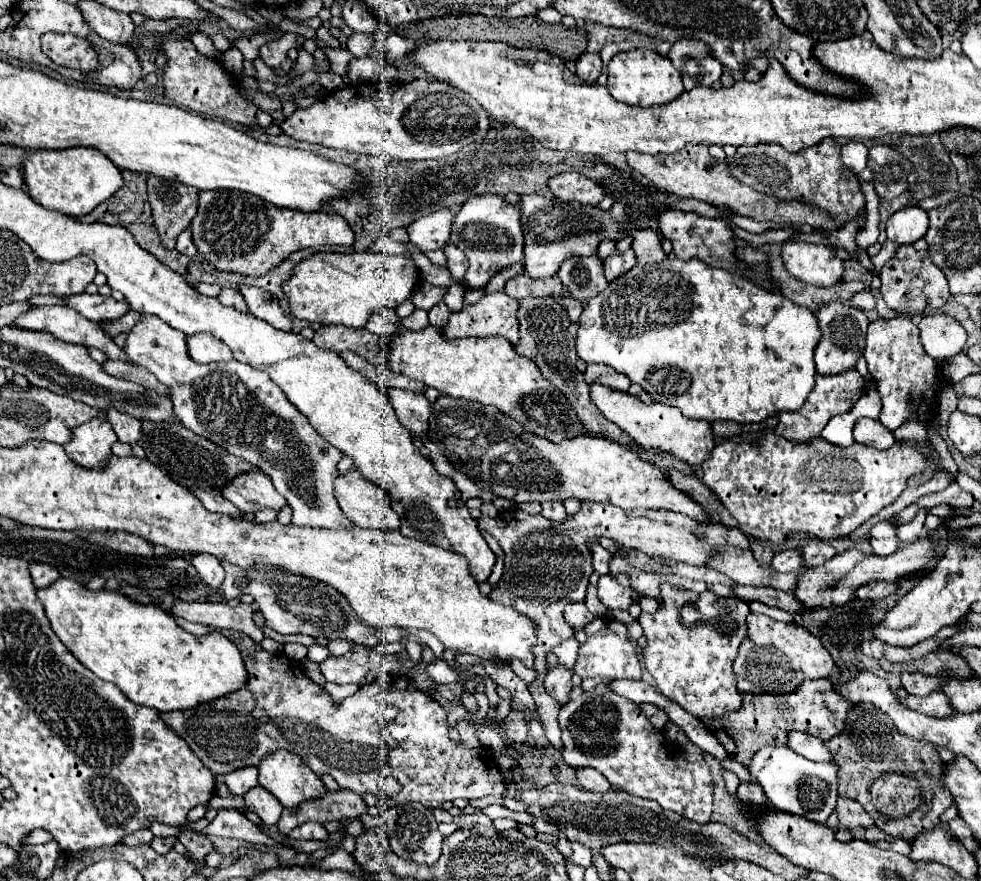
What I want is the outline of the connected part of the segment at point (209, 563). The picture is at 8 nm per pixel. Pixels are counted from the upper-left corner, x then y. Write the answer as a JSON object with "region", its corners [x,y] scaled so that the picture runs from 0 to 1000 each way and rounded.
{"region":[[[199,629],[195,633],[195,640],[199,640],[203,654],[219,670],[225,665],[227,656],[229,656],[229,647],[225,642],[225,638],[219,633],[219,631],[213,631],[213,629]]]}

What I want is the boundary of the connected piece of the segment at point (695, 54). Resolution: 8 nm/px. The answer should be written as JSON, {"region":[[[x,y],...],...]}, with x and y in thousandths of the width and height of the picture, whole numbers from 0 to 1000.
{"region":[[[690,45],[682,68],[696,86],[698,102],[708,98],[727,98],[735,89],[735,73],[725,64],[719,50],[710,50],[710,45]]]}

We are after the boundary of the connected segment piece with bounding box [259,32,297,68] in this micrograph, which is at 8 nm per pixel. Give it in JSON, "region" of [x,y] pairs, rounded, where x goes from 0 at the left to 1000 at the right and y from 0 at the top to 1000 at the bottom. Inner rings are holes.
{"region":[[[293,36],[293,39],[288,39],[284,45],[276,45],[276,48],[268,50],[268,52],[264,54],[264,64],[266,64],[266,68],[268,68],[272,75],[284,77],[286,70],[293,68],[293,59],[295,59],[297,54],[301,54],[301,52],[303,52],[303,41],[297,39],[297,36]]]}

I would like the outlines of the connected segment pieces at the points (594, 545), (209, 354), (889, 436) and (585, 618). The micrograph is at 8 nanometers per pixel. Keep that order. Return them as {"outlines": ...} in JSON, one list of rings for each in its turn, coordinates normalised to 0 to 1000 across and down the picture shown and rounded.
{"outlines":[[[[609,613],[602,615],[602,631],[604,631],[604,645],[607,645],[607,649],[611,649],[613,654],[615,652],[621,652],[623,629]]],[[[213,379],[191,381],[191,400],[193,400],[193,406],[203,413],[231,411],[238,406],[238,402],[233,400],[233,393],[225,390],[225,386]]],[[[886,474],[874,477],[870,486],[870,495],[872,495],[872,502],[894,509],[894,511],[904,511],[906,506],[912,504],[910,490],[900,486],[896,477],[886,477]]],[[[594,683],[590,686],[578,686],[574,692],[574,699],[578,704],[578,708],[582,708],[586,715],[592,715],[594,711],[598,711],[600,706],[607,704],[607,699],[598,692],[598,688]]]]}

